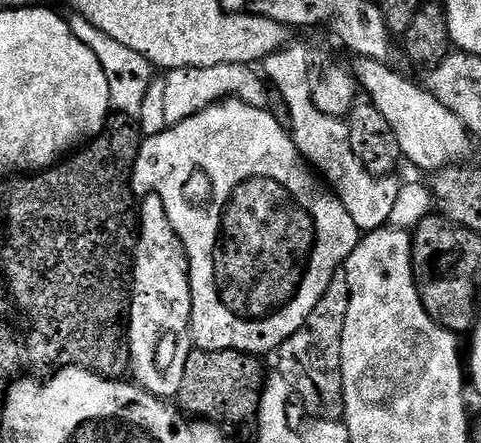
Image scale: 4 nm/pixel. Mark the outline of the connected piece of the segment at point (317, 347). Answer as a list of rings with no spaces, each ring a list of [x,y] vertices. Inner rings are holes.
[[[337,272],[330,288],[322,292],[322,300],[314,304],[314,312],[306,316],[306,324],[280,345],[278,357],[284,361],[282,373],[289,387],[304,397],[316,416],[340,416],[344,412],[342,388],[342,332],[346,312],[350,312],[348,275]]]

